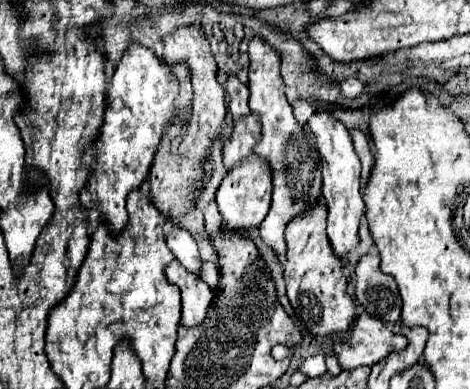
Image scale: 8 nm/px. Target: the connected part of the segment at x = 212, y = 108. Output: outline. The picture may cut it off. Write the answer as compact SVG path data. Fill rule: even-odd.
M190 24L174 30L164 38L164 60L174 64L178 60L188 62L190 66L190 82L194 90L192 98L192 112L190 118L174 116L164 130L160 140L160 148L156 150L152 168L150 168L150 194L158 210L168 214L170 218L186 214L196 196L200 194L204 178L202 160L206 158L210 144L218 138L218 132L224 130L224 116L226 116L226 92L218 82L218 66L210 52L210 44L200 28L200 24Z

